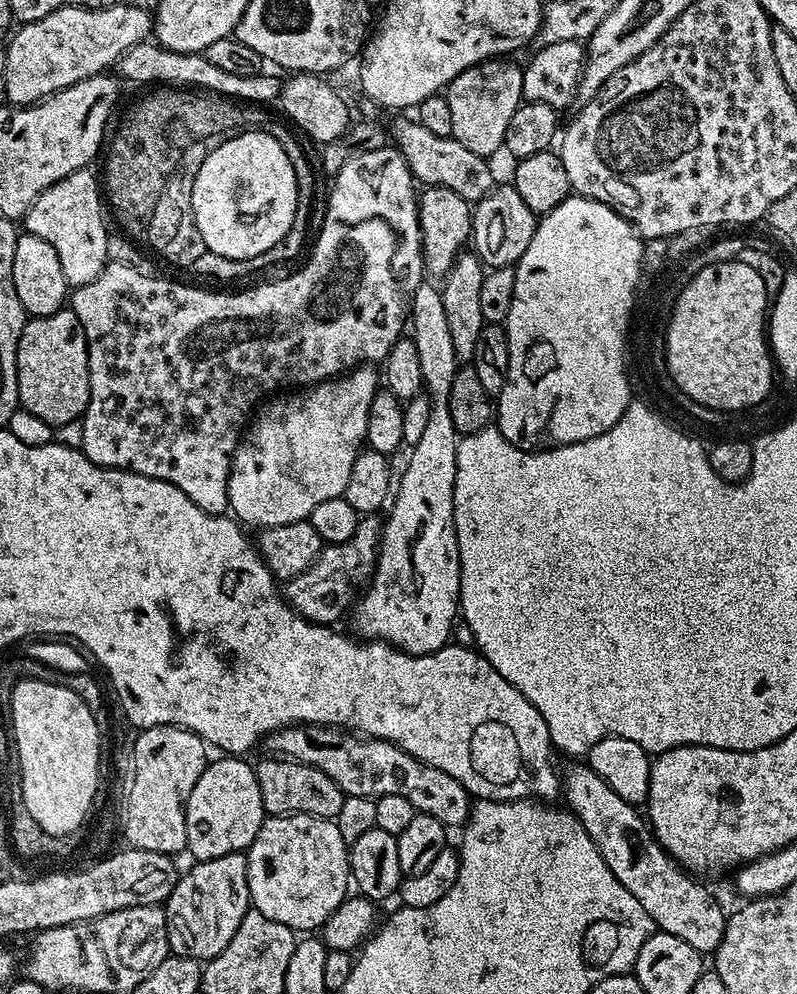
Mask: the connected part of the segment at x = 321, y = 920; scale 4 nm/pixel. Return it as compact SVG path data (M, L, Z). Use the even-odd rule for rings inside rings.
M306 814L268 816L246 855L251 907L297 933L319 929L349 895L348 845L335 820Z

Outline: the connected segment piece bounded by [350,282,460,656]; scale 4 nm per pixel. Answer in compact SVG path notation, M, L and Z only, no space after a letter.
M422 282L417 286L412 296L410 339L414 342L414 346L418 346L418 362L422 365L424 379L423 391L430 401L430 419L422 438L418 438L418 442L411 445L409 452L412 453L408 456L408 465L405 466L404 473L401 476L399 473L398 487L391 501L392 509L390 504L387 509L388 520L386 516L382 524L380 551L376 554L374 565L376 573L373 574L368 589L365 592L363 589L362 595L355 601L350 612L353 628L351 631L357 637L365 641L379 640L382 644L390 644L412 656L425 656L449 643L460 607L460 555L454 526L458 433L454 430L454 421L450 419L448 405L450 380L454 378L458 361L454 354L454 341L450 338L450 329L446 323L446 309L442 307L440 288L428 283L432 282Z

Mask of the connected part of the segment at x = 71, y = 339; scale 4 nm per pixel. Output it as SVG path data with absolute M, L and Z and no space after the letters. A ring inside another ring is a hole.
M65 306L54 314L33 316L25 323L22 338L18 338L16 377L19 407L42 418L42 422L51 424L53 429L83 417L90 398L88 347L71 307Z

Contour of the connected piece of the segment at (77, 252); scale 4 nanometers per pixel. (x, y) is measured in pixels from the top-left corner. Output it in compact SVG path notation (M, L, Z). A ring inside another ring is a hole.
M91 167L79 168L74 174L51 184L30 206L22 221L27 235L42 238L42 242L54 246L54 254L58 254L62 274L70 286L94 282L94 278L102 274L104 265L109 263L107 240L110 229L104 221L106 204L102 199L101 181L92 171Z

